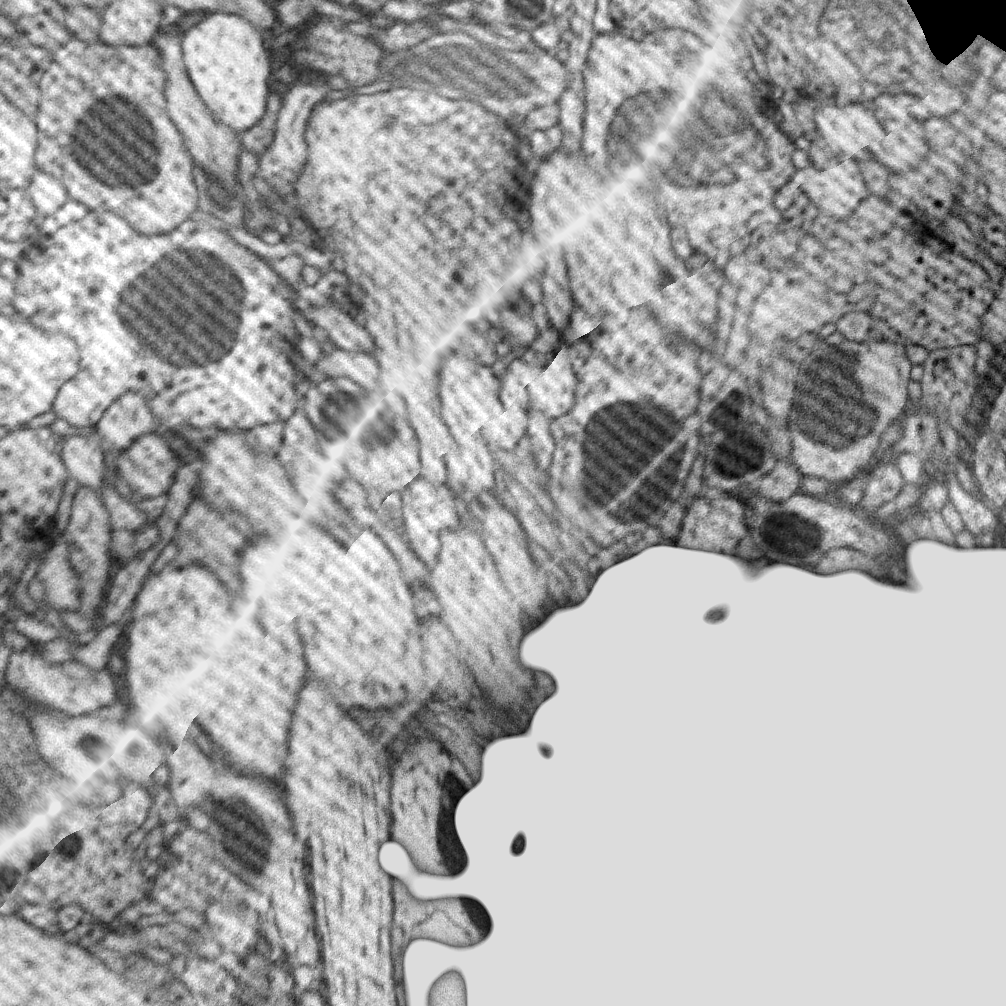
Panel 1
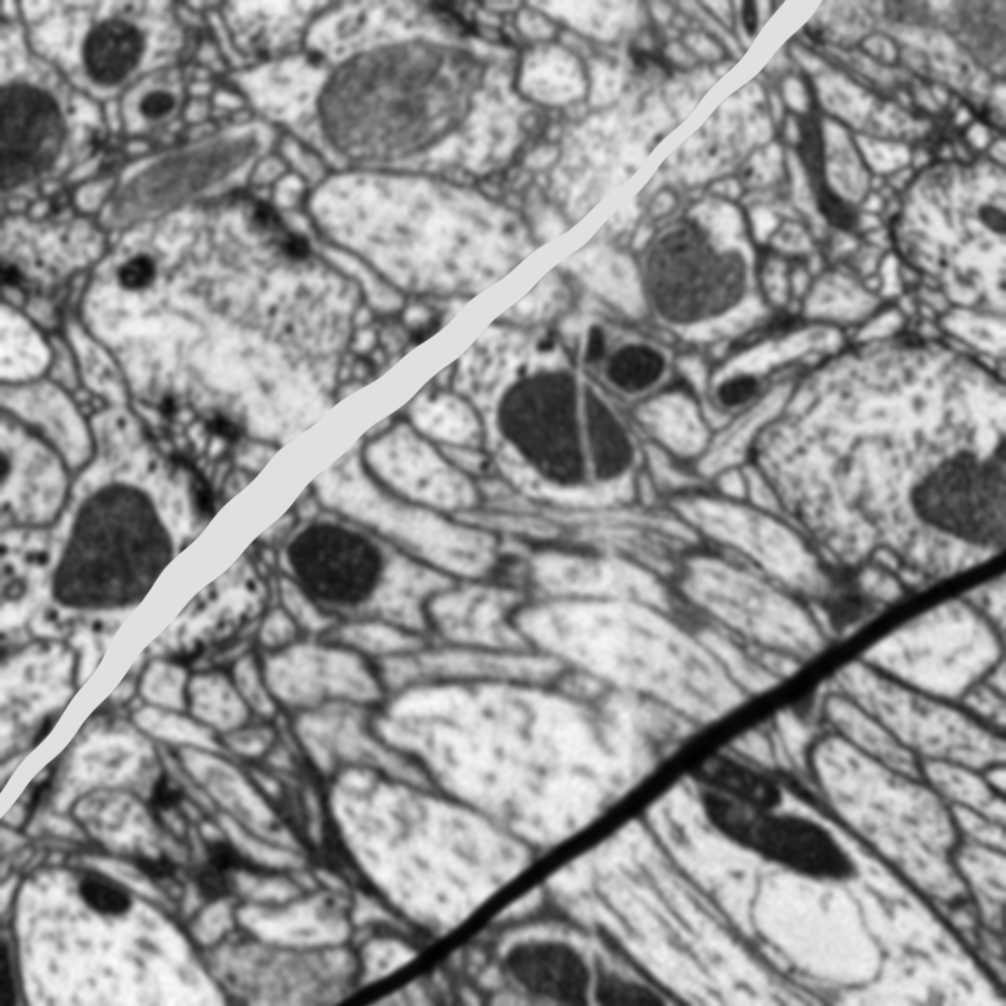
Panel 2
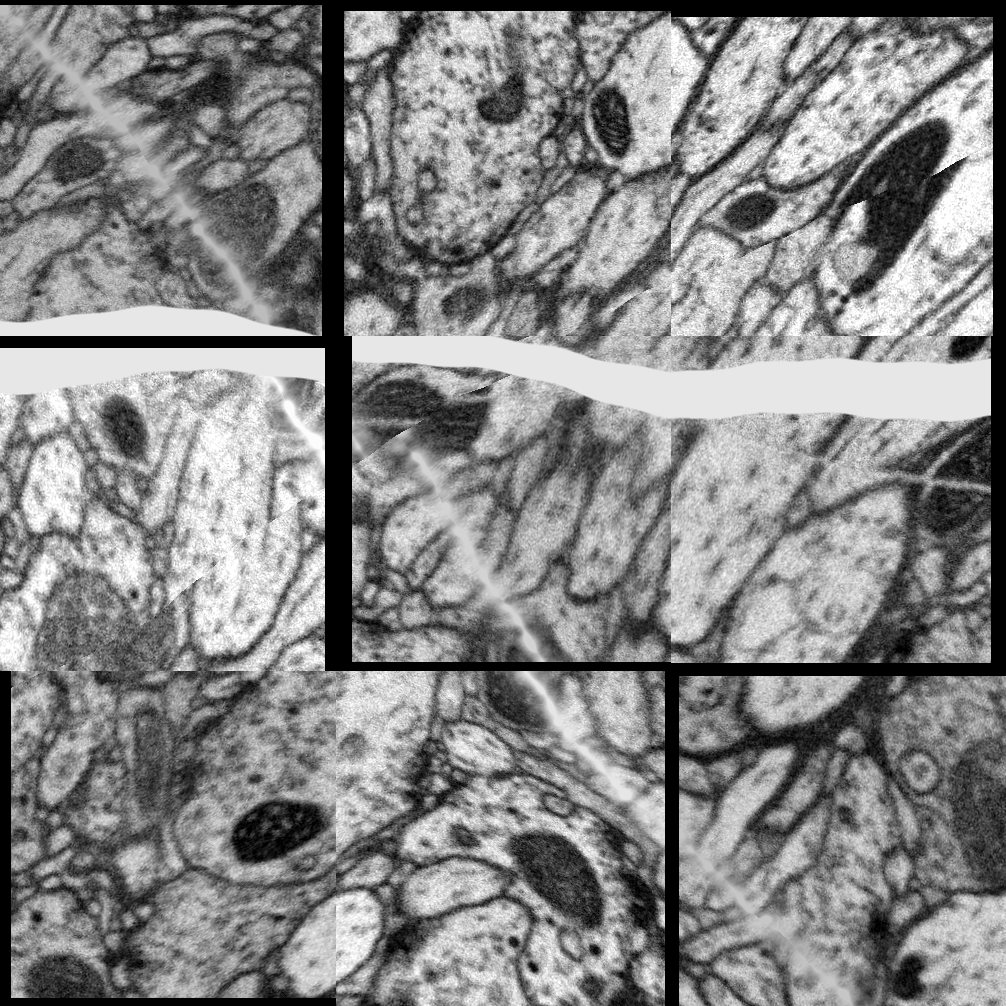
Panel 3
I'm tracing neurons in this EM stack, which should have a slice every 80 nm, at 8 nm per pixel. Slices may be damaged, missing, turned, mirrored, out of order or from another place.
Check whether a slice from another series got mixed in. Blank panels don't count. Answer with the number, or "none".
none

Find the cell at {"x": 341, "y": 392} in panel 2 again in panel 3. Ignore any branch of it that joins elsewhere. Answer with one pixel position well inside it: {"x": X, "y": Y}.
{"x": 416, "y": 611}

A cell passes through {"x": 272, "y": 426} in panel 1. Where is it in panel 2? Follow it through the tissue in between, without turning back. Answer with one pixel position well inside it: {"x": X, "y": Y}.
{"x": 276, "y": 628}

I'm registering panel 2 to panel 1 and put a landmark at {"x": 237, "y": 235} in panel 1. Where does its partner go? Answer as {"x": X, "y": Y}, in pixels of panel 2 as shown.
{"x": 106, "y": 455}

